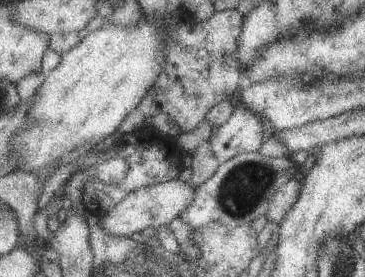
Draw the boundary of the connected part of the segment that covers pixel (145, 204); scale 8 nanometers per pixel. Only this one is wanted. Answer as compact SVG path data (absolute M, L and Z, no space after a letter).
M170 179L153 185L137 188L128 193L117 205L100 216L103 229L117 237L129 237L133 232L141 232L147 226L158 228L168 225L173 219L181 215L194 198L198 185L178 179Z

